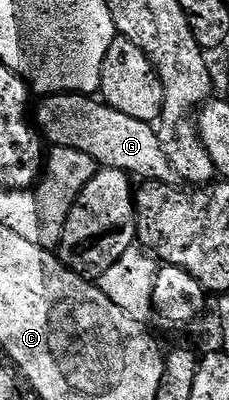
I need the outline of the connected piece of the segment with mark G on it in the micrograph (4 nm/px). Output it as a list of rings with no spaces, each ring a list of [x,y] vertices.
[[[87,93],[48,95],[51,95],[48,99],[40,101],[39,108],[38,103],[34,108],[33,123],[51,147],[72,147],[93,157],[100,168],[112,167],[132,177],[140,175],[138,178],[143,181],[180,182],[169,157],[165,157],[165,149],[161,149],[159,132],[152,124],[137,121],[137,117],[129,117],[126,113],[117,113],[117,109]]]

